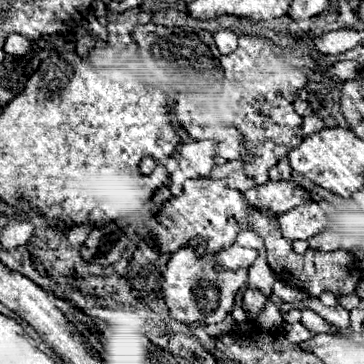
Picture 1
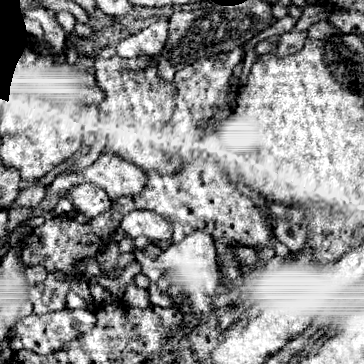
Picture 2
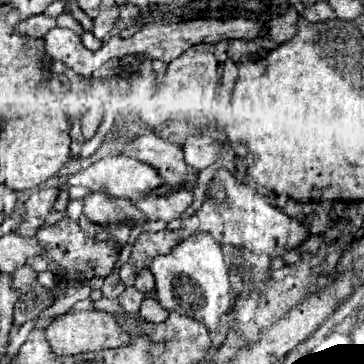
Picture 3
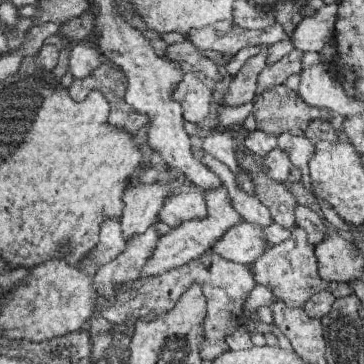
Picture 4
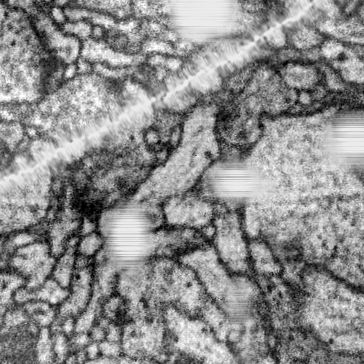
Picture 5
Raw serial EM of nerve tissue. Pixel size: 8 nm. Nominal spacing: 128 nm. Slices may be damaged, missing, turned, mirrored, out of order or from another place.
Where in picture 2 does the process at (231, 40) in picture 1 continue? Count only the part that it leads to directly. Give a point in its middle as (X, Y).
(151, 41)

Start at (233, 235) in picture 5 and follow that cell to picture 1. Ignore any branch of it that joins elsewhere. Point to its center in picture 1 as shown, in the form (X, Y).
(194, 160)

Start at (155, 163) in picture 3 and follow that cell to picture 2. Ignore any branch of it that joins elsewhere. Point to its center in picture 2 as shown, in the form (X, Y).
(135, 104)

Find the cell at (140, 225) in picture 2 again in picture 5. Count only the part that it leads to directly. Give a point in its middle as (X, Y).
(192, 211)

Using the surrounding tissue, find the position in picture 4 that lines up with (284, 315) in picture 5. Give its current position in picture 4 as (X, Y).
(74, 312)

